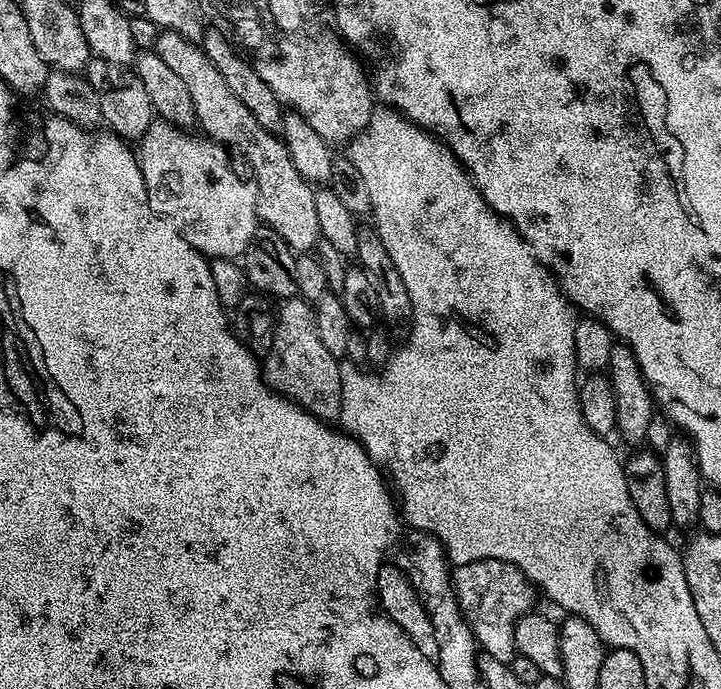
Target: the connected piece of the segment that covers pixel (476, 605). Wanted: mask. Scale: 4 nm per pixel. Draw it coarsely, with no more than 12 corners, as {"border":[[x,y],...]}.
{"border":[[520,568],[451,569],[480,652],[511,664],[538,589]]}

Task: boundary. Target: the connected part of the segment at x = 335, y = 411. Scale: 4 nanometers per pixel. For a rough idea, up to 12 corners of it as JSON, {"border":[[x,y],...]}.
{"border":[[283,301],[262,375],[325,422],[340,419],[341,361],[316,309]]}

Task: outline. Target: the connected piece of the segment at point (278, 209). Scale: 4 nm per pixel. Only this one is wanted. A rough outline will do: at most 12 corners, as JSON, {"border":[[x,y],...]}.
{"border":[[197,41],[154,51],[190,90],[199,131],[252,171],[259,223],[311,253],[316,192]]}

